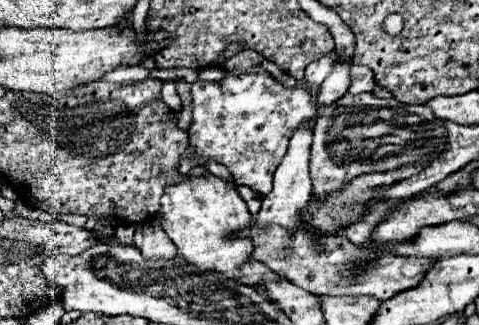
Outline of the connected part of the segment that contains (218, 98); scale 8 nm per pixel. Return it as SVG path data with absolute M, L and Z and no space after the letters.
M261 66L245 74L227 74L221 82L193 82L193 124L189 128L189 144L195 148L195 156L211 158L227 166L237 186L249 186L253 192L265 196L273 184L273 172L285 156L289 136L297 130L301 120L309 120L315 112L315 96L309 88L297 84L295 88L285 88Z

